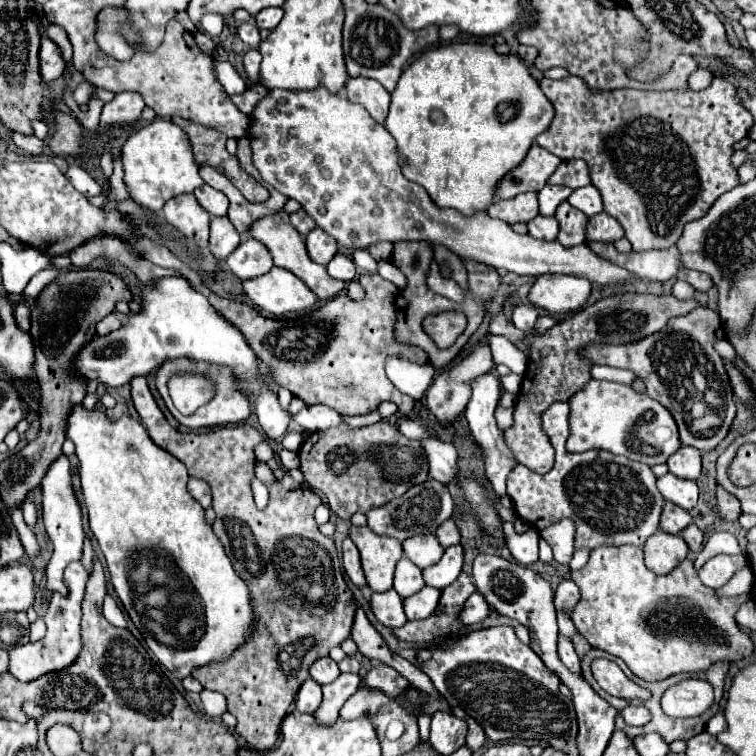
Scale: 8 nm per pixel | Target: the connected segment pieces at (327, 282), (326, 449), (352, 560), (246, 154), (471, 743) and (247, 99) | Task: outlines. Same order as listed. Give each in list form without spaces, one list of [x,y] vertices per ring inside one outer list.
[[[273,213],[273,215],[265,215],[265,217],[257,219],[257,221],[249,227],[247,235],[253,237],[253,239],[257,239],[257,241],[261,241],[261,243],[269,249],[269,253],[271,253],[271,257],[273,257],[273,263],[275,263],[277,267],[283,267],[283,269],[295,273],[319,299],[329,301],[329,299],[337,297],[337,295],[345,289],[345,283],[343,283],[343,281],[331,279],[331,277],[327,275],[327,269],[325,269],[325,267],[321,267],[321,265],[317,265],[317,263],[313,263],[313,261],[309,259],[307,249],[305,249],[305,239],[293,229],[293,225],[291,225],[281,213]]]
[[[379,421],[367,427],[353,429],[339,425],[335,429],[311,433],[301,449],[301,471],[311,489],[323,495],[329,509],[341,517],[351,519],[353,513],[367,513],[401,497],[409,487],[419,485],[427,479],[427,465],[423,453],[421,469],[421,445],[419,441],[407,439],[395,425]]]
[[[349,537],[343,541],[343,569],[349,575],[349,579],[353,581],[353,585],[357,585],[357,587],[367,585],[367,581],[363,577],[361,563],[359,563],[359,551],[357,551],[355,543]]]
[[[237,141],[237,157],[239,157],[239,163],[241,167],[253,175],[257,181],[259,181],[259,173],[253,169],[253,163],[251,163],[251,149],[249,149],[249,141]]]
[[[455,707],[455,709],[453,709],[453,715],[457,715],[457,717],[465,719],[465,721],[467,721],[467,725],[469,725],[469,733],[467,733],[467,747],[469,747],[471,751],[481,749],[481,747],[485,745],[485,741],[487,741],[485,731],[481,729],[481,725],[479,725],[477,721],[473,721],[469,715],[465,715],[465,711],[461,711],[459,707]]]
[[[255,87],[255,89],[247,89],[245,93],[241,95],[231,95],[231,99],[235,101],[237,109],[245,115],[249,115],[253,111],[253,107],[257,105],[259,99],[263,99],[267,95],[267,89],[261,89],[261,87]]]

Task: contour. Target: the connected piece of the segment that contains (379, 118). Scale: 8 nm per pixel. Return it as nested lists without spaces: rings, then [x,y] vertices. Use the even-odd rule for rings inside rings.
[[[349,77],[345,83],[345,97],[363,105],[377,123],[385,121],[389,109],[389,93],[377,81],[365,77]]]

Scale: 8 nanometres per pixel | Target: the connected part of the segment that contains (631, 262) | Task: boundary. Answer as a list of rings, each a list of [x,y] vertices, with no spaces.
[[[593,243],[591,249],[599,257],[625,267],[635,279],[641,281],[669,281],[681,267],[681,253],[675,245],[669,249],[649,249],[643,253],[619,253],[613,243]]]

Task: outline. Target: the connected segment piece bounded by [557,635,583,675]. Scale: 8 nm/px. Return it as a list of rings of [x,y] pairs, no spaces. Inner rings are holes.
[[[559,635],[557,647],[559,647],[559,659],[563,661],[563,665],[565,665],[571,673],[581,675],[581,673],[583,673],[583,671],[581,671],[581,661],[579,661],[577,653],[573,651],[573,643],[571,643],[569,639],[565,639],[565,637]]]

